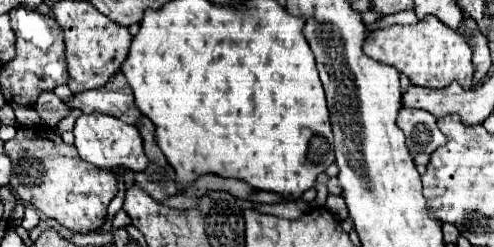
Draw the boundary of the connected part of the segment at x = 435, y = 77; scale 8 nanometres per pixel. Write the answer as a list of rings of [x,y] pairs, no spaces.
[[[431,17],[411,27],[391,25],[385,29],[377,29],[367,35],[363,51],[371,59],[393,65],[397,71],[405,73],[413,85],[441,89],[447,87],[451,81],[457,81],[463,89],[473,87],[473,51],[467,39],[457,31],[441,25],[441,21],[433,21]]]

